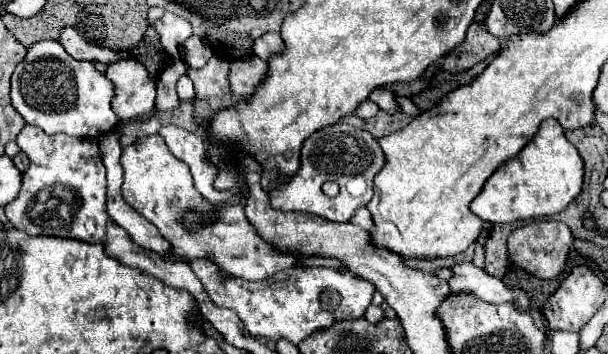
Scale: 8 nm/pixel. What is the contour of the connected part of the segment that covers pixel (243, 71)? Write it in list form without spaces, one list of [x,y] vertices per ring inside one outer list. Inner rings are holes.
[[[248,55],[244,59],[232,61],[228,71],[230,91],[238,97],[252,95],[256,85],[264,79],[264,73],[266,73],[266,63],[256,55]]]

